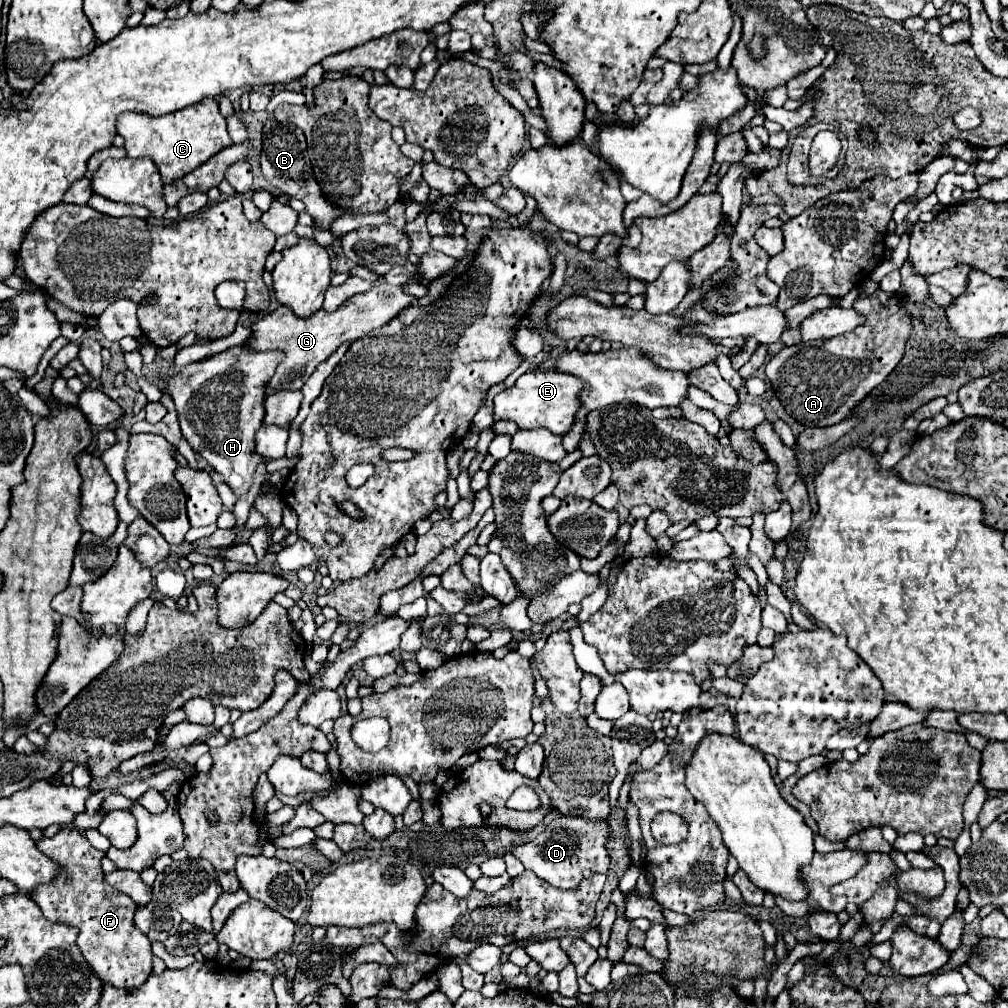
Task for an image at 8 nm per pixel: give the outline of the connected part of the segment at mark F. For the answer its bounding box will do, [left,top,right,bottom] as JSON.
[29,825,153,987]

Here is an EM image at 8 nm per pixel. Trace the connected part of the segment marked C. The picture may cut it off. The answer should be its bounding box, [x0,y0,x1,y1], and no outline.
[117,99,231,185]

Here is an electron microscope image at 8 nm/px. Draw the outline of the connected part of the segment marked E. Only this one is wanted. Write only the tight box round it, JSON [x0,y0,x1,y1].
[495,371,581,435]

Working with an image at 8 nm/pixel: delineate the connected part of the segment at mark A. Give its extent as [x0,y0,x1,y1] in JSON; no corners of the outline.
[765,291,913,427]

